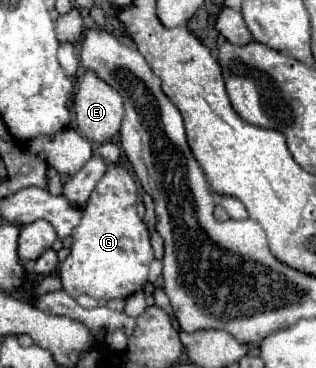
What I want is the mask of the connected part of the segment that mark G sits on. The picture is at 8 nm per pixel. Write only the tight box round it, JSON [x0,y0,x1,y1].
[60,165,154,299]

